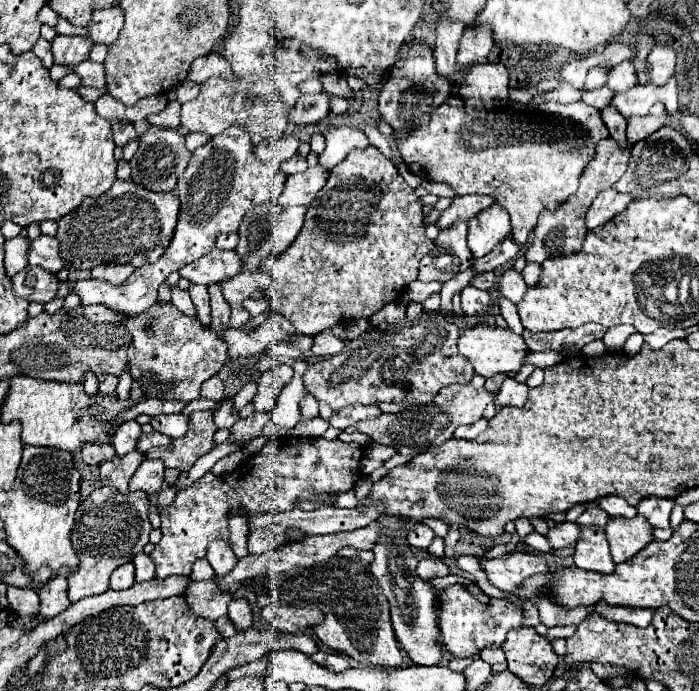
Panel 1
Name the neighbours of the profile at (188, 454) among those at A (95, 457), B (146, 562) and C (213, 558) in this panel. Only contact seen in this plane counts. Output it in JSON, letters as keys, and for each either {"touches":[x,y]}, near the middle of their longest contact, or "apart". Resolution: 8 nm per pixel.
{"A":"apart","B":"apart","C":"apart"}

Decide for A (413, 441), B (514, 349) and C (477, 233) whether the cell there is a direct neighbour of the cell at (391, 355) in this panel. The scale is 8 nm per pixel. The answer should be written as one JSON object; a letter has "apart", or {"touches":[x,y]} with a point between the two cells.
{"A":{"touches":[437,394]},"B":{"touches":[463,355]},"C":"apart"}

